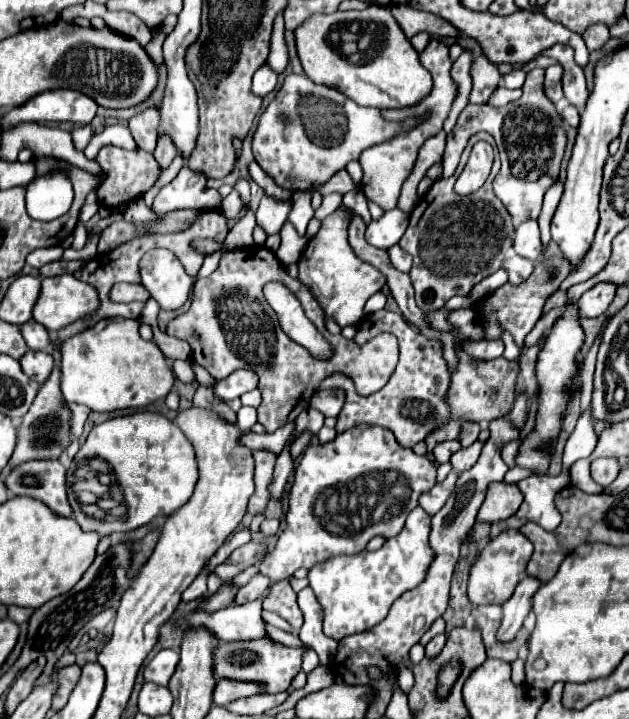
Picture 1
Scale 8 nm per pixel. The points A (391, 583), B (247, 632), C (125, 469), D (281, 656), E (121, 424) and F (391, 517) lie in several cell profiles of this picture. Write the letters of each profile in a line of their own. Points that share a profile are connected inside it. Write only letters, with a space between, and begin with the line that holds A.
A
B
C E
D
F

